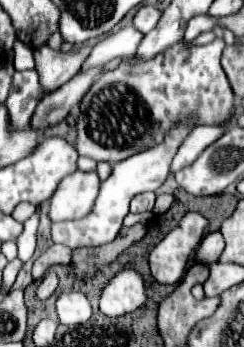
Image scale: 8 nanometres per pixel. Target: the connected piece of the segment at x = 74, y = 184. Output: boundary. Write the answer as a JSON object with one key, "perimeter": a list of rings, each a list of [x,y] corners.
{"perimeter":[[[80,172],[66,176],[50,198],[48,218],[50,222],[64,222],[84,218],[98,196],[98,174],[96,172]]]}

